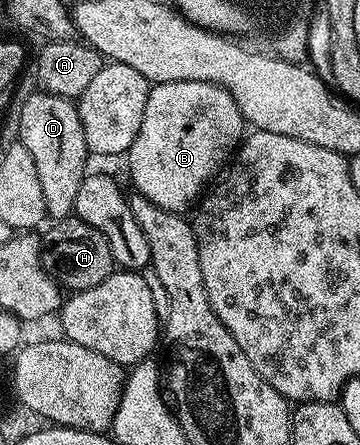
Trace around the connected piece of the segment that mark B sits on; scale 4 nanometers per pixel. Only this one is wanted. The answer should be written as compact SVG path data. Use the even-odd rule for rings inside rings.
M201 80L158 82L149 90L143 123L140 124L135 142L125 155L129 175L135 185L134 190L143 194L149 202L163 207L164 210L184 212L185 208L190 204L191 207L200 198L212 182L211 177L218 168L219 171L226 164L244 135L245 124L242 113L234 97L221 85L213 85L209 81Z

